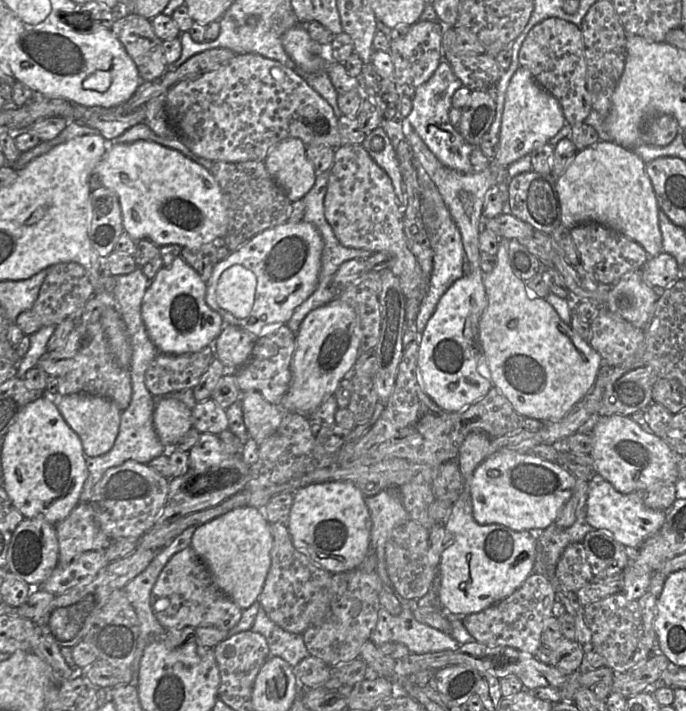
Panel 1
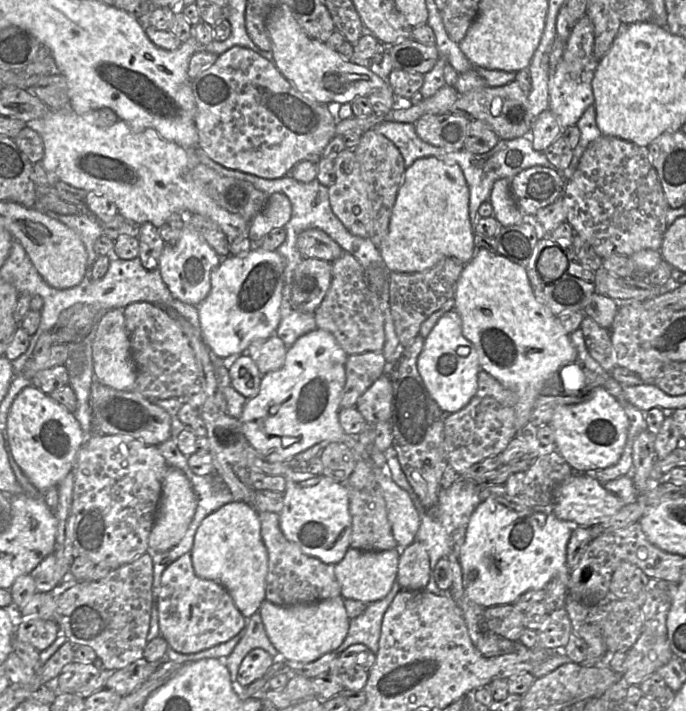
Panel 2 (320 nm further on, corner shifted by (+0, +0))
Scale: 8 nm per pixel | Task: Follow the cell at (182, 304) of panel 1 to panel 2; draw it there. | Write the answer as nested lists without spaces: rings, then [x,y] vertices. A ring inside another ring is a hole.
[[[186,225],[175,245],[166,245],[160,257],[159,271],[171,295],[183,303],[198,306],[209,294],[211,272],[222,258],[192,226]]]

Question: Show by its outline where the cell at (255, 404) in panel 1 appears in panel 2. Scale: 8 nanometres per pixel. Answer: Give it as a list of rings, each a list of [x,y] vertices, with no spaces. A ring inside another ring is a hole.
[[[247,353],[234,357],[232,360],[229,368],[231,385],[246,399],[258,395],[262,376]]]

